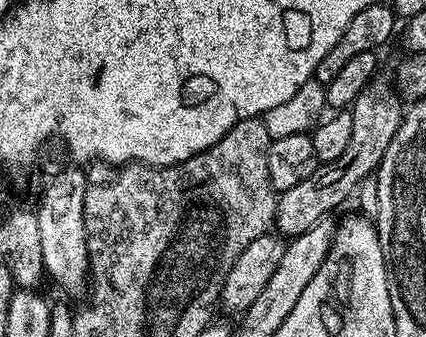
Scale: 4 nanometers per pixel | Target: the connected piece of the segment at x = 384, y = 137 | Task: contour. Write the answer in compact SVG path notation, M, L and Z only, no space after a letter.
M369 84L350 107L354 120L350 135L350 145L344 149L338 160L317 165L316 170L302 184L294 184L294 188L283 191L276 199L275 229L285 239L297 238L302 232L314 228L323 218L329 217L356 189L375 175L380 167L382 156L386 156L386 148L390 148L390 140L394 140L394 132L398 132L405 111L400 110L402 99L395 89L387 90L384 86Z

